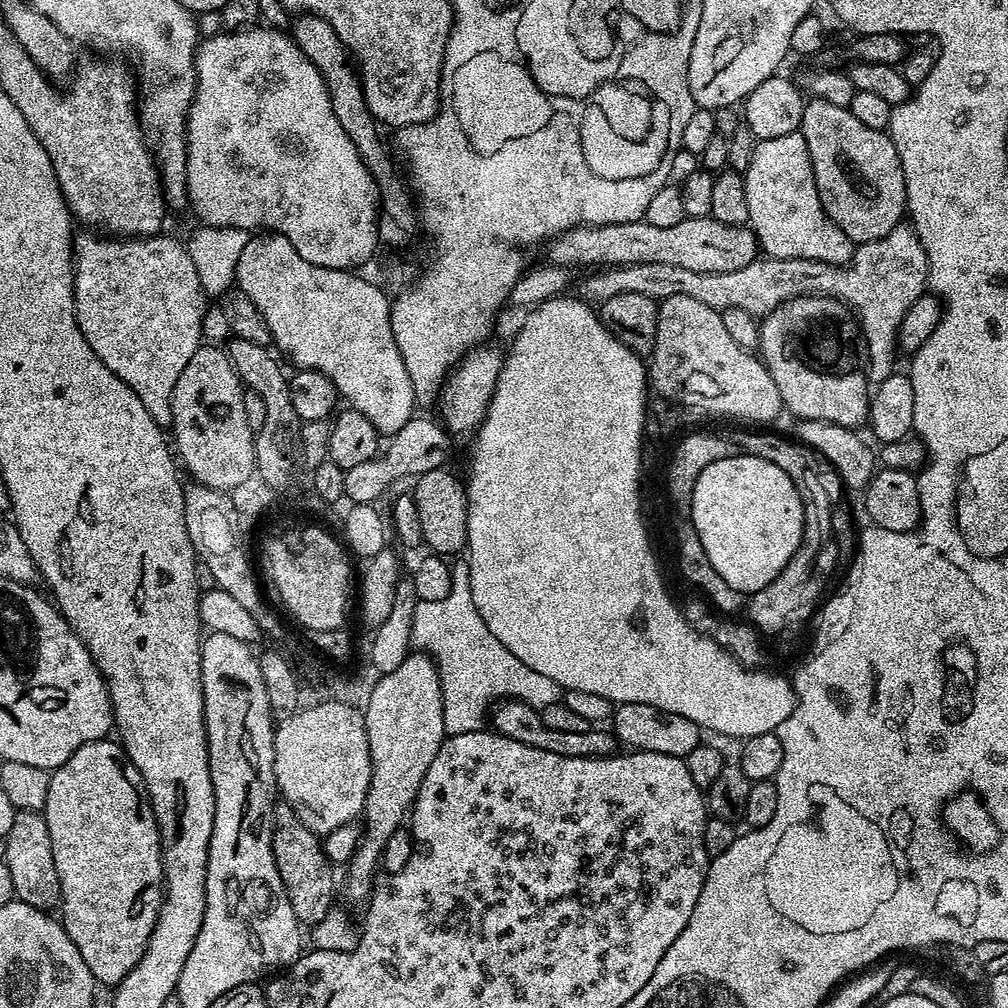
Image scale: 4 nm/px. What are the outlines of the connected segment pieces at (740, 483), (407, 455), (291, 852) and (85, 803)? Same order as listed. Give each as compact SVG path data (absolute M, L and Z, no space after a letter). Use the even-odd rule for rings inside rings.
M739 454L711 462L698 475L690 521L705 548L708 568L720 575L721 585L751 594L770 585L798 550L803 534L802 499L794 482L774 462Z
M414 418L402 426L402 430L387 441L386 447L370 462L361 462L358 466L346 469L344 477L345 497L352 504L376 504L379 496L391 486L395 480L403 476L415 478L421 472L429 472L435 468L443 468L449 463L450 454L442 454L442 450L450 450L450 436L439 423L427 424L420 418Z
M281 803L276 809L276 827L272 830L272 849L274 850L274 862L278 866L278 874L282 878L282 886L290 898L290 906L294 906L294 914L301 925L315 926L326 918L326 914L333 911L332 899L338 896L338 884L332 881L333 865L329 864L328 857L324 854L324 845L321 837L304 826L294 814L289 804Z
M105 738L83 744L62 767L52 772L50 794L46 798L46 806L42 814L46 818L46 826L50 830L50 846L54 850L54 870L58 870L58 882L60 883L58 912L62 917L66 934L70 942L78 946L78 954L82 954L82 962L90 966L90 974L96 980L97 985L118 985L122 982L122 978L126 978L126 974L130 974L130 970L134 970L134 966L138 966L160 917L160 908L164 904L164 863L160 849L160 831L142 774L136 769L134 762L130 762L123 747L115 739Z

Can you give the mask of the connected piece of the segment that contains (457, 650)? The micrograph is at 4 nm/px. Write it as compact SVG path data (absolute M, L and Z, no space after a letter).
M425 600L417 603L412 622L412 648L429 656L436 663L442 686L442 702L444 703L445 733L457 736L479 732L485 727L486 717L497 702L519 700L535 710L549 708L551 704L559 704L562 700L562 689L554 678L546 678L546 674L538 674L538 670L527 668L518 657L486 626L482 614L471 602L465 604L431 604Z

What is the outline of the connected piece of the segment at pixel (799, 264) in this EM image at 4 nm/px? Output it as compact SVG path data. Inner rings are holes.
M901 222L898 226L894 226L894 230L890 230L890 234L886 234L886 238L878 238L874 242L866 242L859 245L852 253L852 259L843 266L837 266L835 264L823 264L822 262L814 262L813 260L773 260L771 258L758 258L754 262L750 262L750 266L742 266L742 270L730 270L729 272L715 272L714 274L706 274L705 272L698 272L696 270L682 270L682 266L665 266L663 262L650 262L649 264L625 264L622 268L612 268L609 270L595 271L594 276L590 277L584 285L581 286L579 295L588 302L603 302L614 298L614 294L646 294L650 298L654 298L657 302L670 298L674 294L686 294L686 298L694 298L698 302L706 302L706 306L717 310L723 310L726 308L741 308L746 310L751 316L762 318L766 312L772 312L779 304L784 303L786 300L792 300L795 296L812 295L820 298L833 298L845 305L848 305L851 309L856 308L856 312L860 315L860 324L864 327L864 348L866 350L866 356L868 361L862 364L862 371L865 376L873 385L878 385L885 380L887 376L893 375L894 368L892 363L895 362L897 352L896 335L900 329L900 320L906 314L906 310L910 310L910 306L914 306L914 302L922 295L925 295L928 288L928 259L926 258L926 250L922 246L922 242L918 238L918 234L907 223Z

